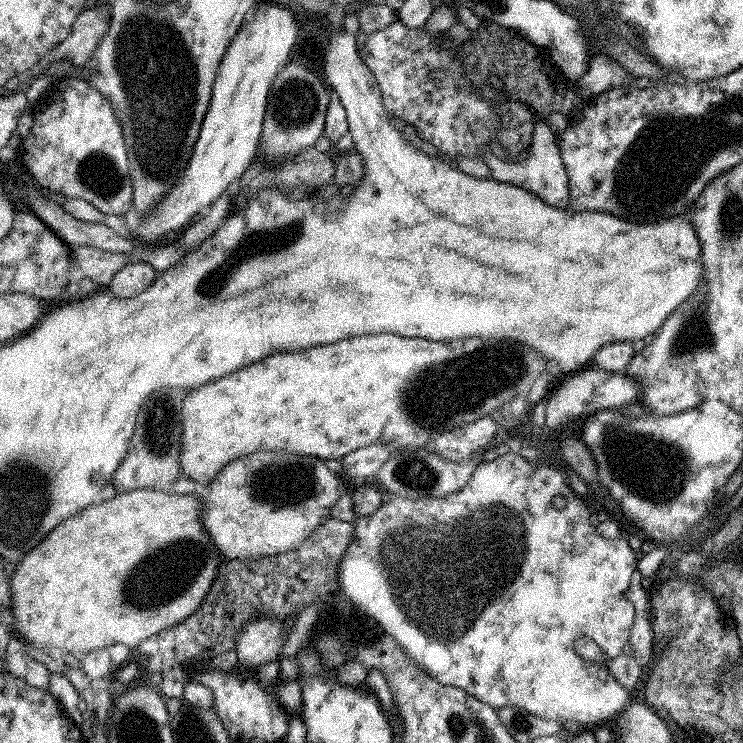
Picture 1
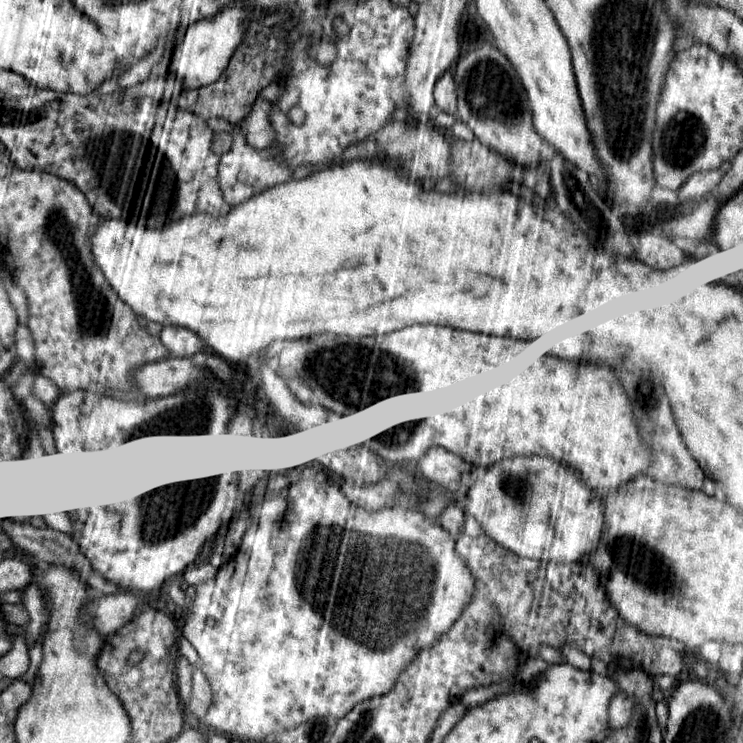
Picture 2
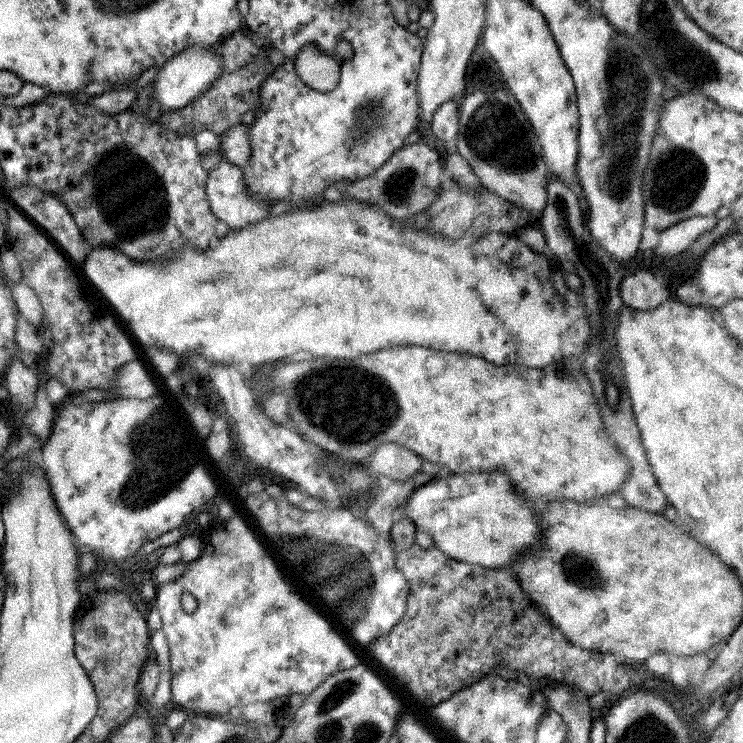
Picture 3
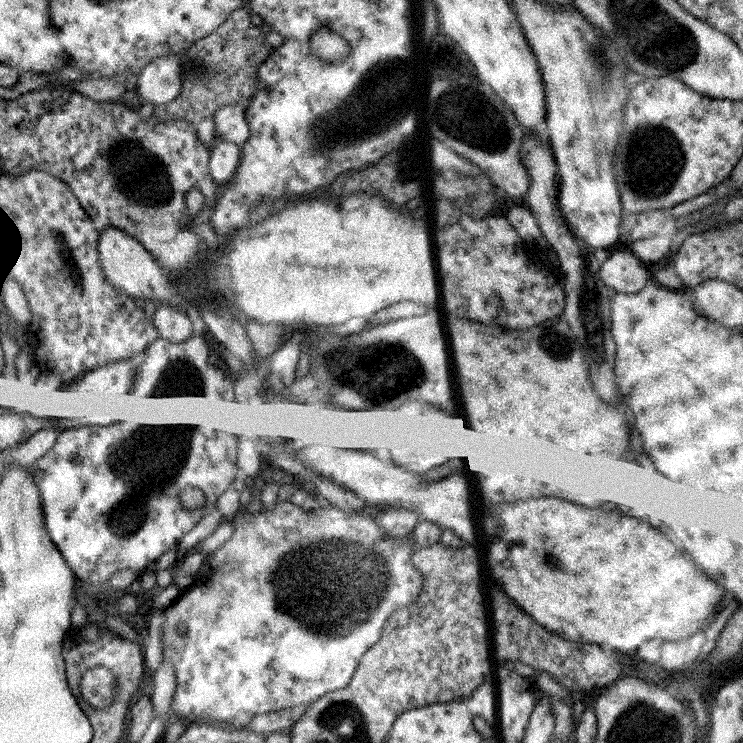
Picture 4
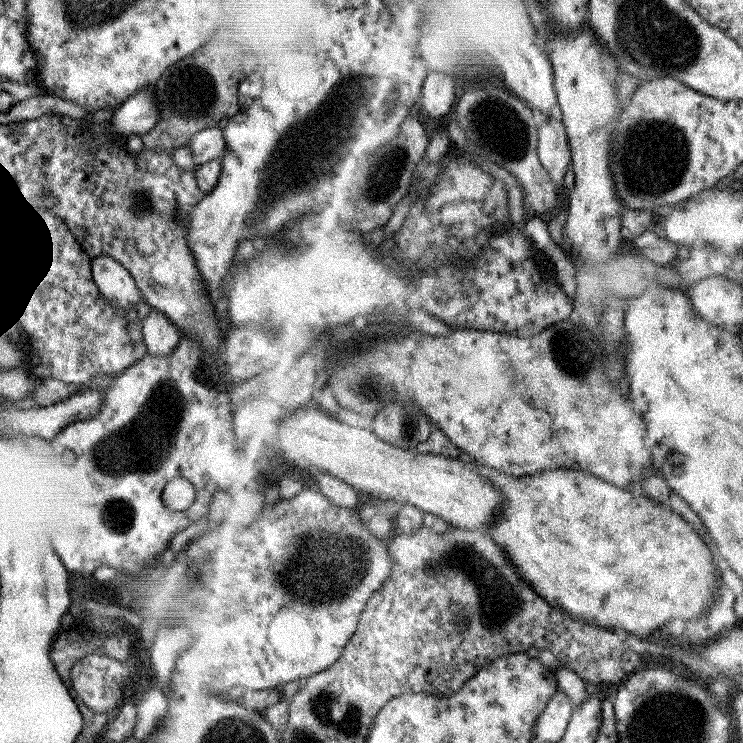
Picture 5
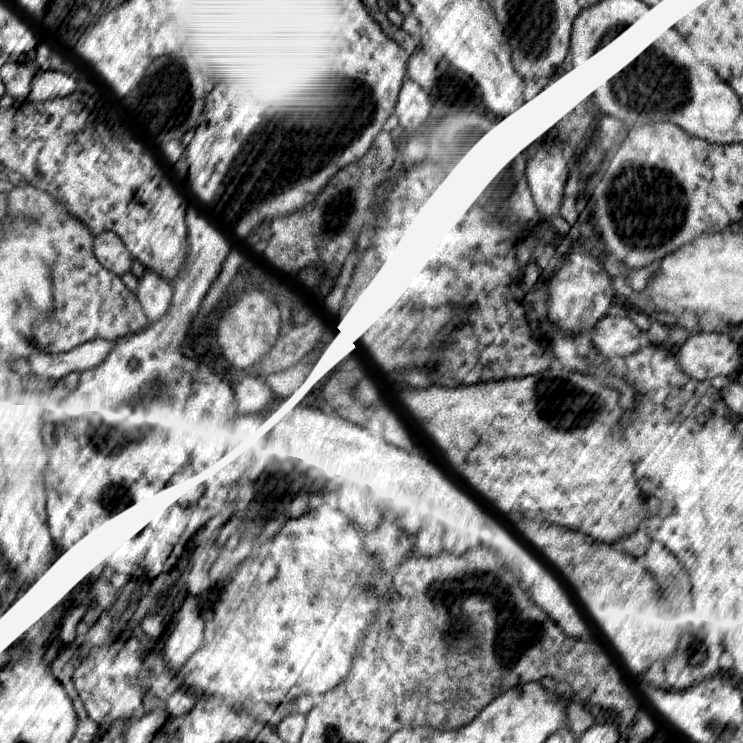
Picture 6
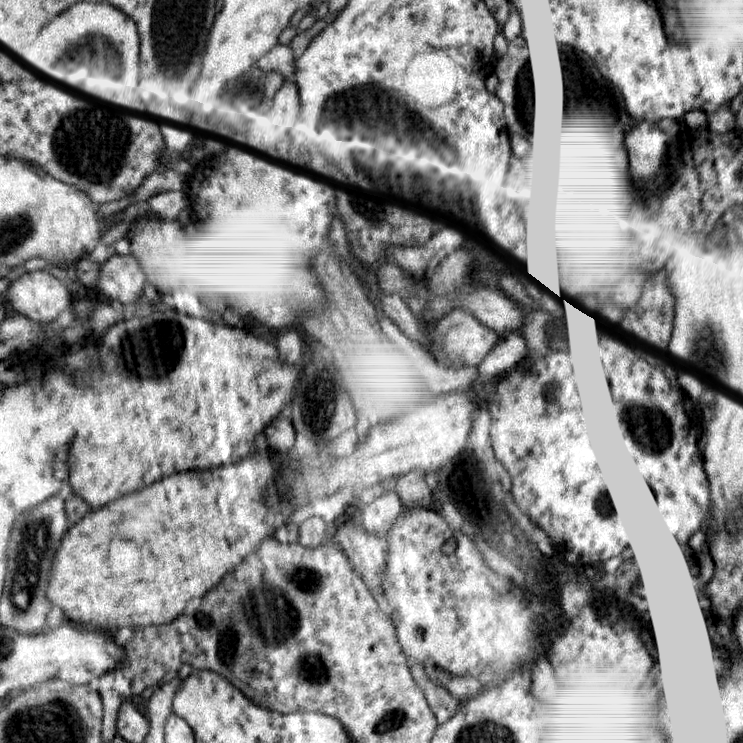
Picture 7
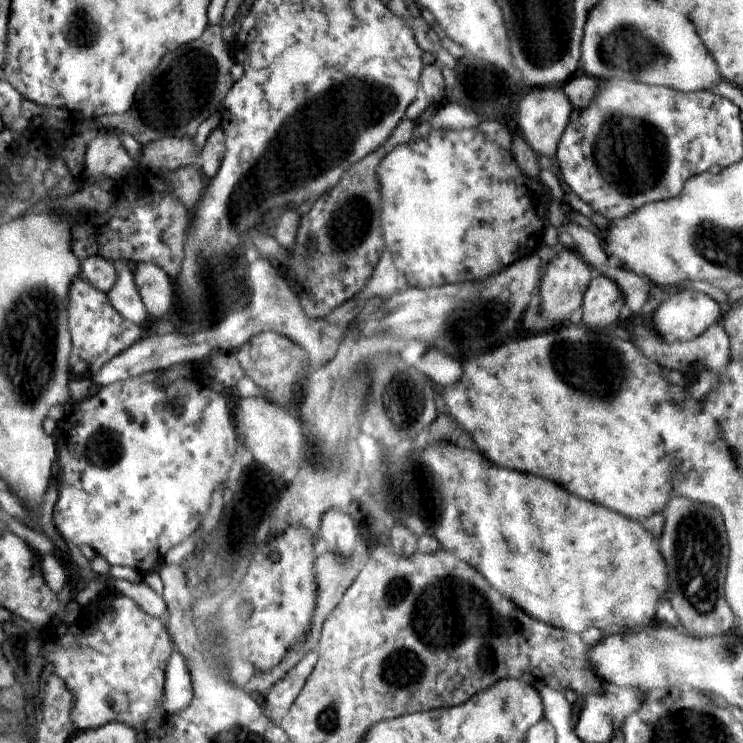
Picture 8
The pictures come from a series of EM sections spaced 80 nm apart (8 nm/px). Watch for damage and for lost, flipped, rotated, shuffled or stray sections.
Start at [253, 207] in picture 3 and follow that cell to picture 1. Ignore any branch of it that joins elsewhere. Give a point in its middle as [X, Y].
[542, 174]

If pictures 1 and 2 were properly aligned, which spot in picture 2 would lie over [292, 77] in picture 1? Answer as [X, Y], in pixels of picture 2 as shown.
[486, 50]

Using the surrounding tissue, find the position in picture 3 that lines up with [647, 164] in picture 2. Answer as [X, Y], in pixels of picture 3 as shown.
[643, 202]

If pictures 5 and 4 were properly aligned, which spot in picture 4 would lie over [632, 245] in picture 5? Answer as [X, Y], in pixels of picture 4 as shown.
[623, 248]

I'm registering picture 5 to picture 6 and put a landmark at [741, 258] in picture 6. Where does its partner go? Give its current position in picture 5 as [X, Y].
[737, 202]

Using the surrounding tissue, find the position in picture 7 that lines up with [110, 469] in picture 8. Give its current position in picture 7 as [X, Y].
[647, 452]

